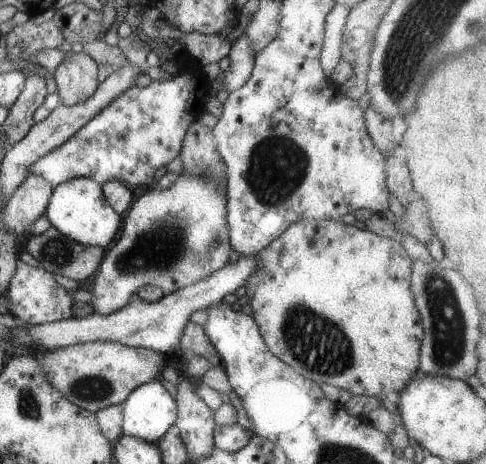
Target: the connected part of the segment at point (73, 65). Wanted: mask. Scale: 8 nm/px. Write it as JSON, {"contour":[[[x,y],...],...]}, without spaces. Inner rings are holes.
{"contour":[[[78,48],[66,52],[66,60],[53,74],[60,105],[75,107],[89,101],[99,87],[99,65]]]}

